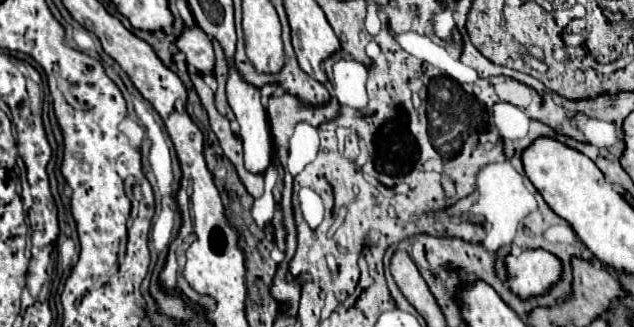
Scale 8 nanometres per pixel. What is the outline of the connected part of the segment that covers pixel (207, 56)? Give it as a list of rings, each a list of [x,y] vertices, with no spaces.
[[[199,26],[185,28],[185,32],[177,40],[177,48],[187,56],[187,62],[199,74],[213,74],[215,72],[213,44]]]

